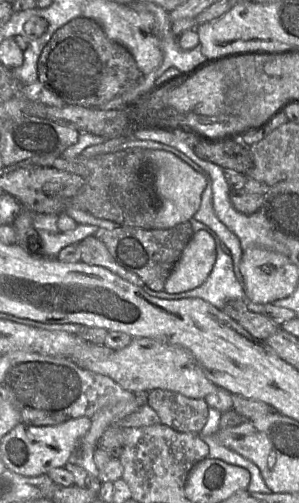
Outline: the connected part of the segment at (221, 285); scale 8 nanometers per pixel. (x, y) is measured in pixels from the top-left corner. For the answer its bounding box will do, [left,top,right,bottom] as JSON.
[144,218,247,310]

